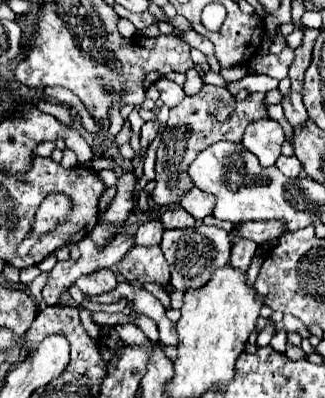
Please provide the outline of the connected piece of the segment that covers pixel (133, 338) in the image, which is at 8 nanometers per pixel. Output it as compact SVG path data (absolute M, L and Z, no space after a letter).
M118 323L114 329L118 331L120 339L126 345L144 345L144 343L150 343L150 339L134 323Z

